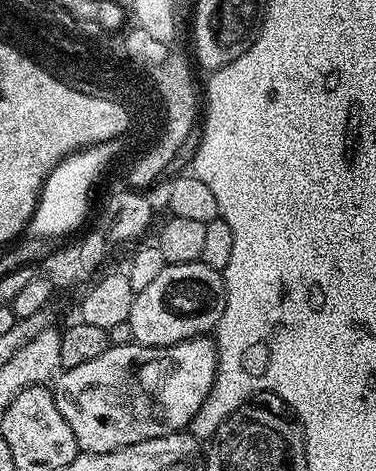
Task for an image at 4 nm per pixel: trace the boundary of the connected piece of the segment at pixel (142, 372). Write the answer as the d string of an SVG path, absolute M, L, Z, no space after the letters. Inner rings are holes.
M208 335L196 336L190 340L184 340L178 344L171 345L170 348L152 348L146 344L130 342L128 344L112 345L106 352L99 354L99 358L94 358L92 362L83 362L83 366L64 369L64 371L56 377L52 389L55 406L59 406L59 414L63 414L63 418L67 418L67 426L71 426L71 434L75 434L75 442L77 443L78 449L80 449L81 452L103 454L111 450L119 450L123 446L131 446L135 442L147 442L147 438L163 438L172 432L180 432L188 429L189 424L195 418L195 414L199 410L199 406L203 406L203 398L207 398L207 394L215 382L216 373L217 345Z

